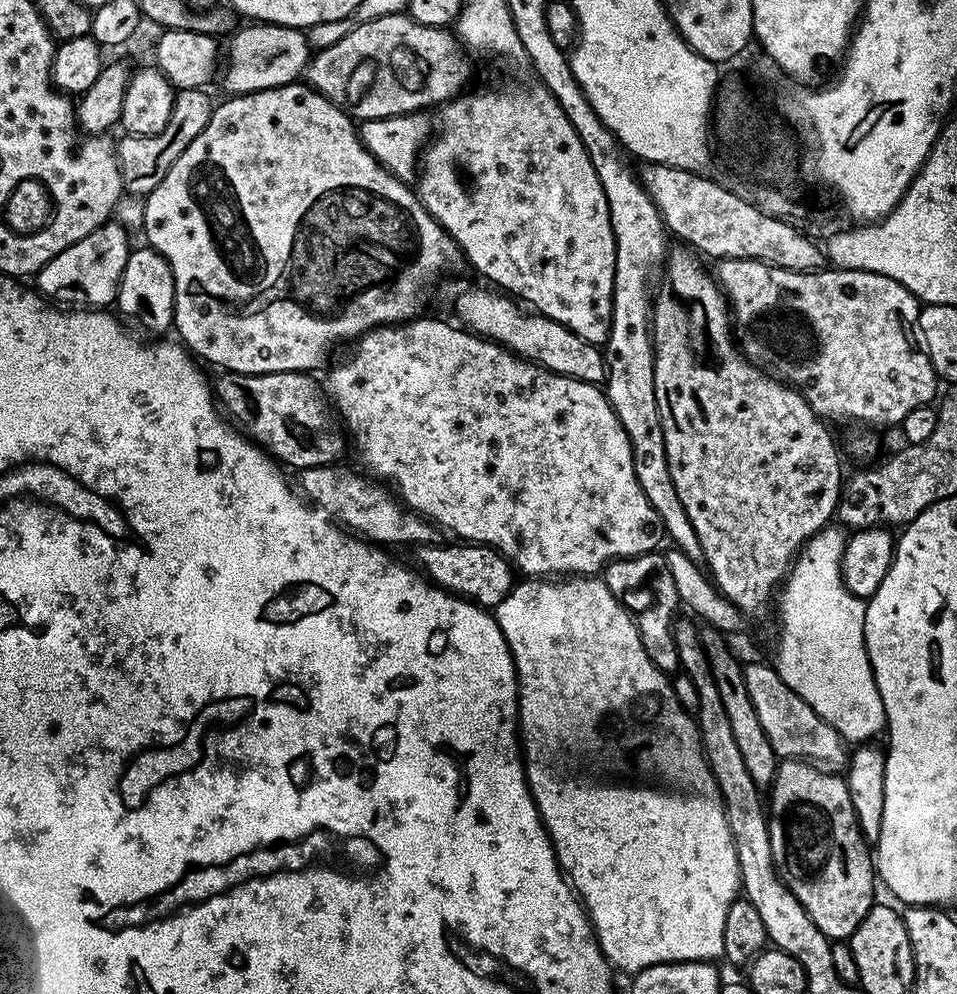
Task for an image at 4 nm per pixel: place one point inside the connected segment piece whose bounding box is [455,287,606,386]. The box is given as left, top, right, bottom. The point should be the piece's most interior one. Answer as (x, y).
(537, 338)

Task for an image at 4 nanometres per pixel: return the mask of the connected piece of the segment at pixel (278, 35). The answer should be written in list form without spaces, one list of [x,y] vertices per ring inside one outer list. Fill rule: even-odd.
[[[252,22],[247,26],[249,28],[237,27],[226,40],[228,48],[226,44],[222,76],[224,72],[224,88],[228,94],[244,96],[247,92],[261,92],[297,83],[312,57],[312,46],[307,35],[301,29],[287,28],[281,24]]]

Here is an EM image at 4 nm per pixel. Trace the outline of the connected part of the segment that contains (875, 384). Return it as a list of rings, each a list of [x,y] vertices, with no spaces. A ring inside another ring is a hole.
[[[721,259],[714,275],[724,293],[728,297],[730,315],[734,321],[734,336],[738,341],[738,347],[751,364],[767,370],[778,380],[783,380],[790,388],[801,392],[808,405],[816,411],[816,415],[825,422],[832,420],[857,420],[860,426],[871,426],[881,430],[887,424],[900,425],[910,414],[910,410],[931,405],[937,399],[936,384],[938,377],[934,366],[930,362],[927,352],[918,343],[918,325],[920,323],[921,301],[906,286],[894,282],[894,278],[886,278],[882,274],[863,272],[862,270],[850,270],[849,268],[829,267],[827,270],[814,272],[795,272],[785,268],[775,268],[773,264],[763,264],[761,260],[726,260]]]

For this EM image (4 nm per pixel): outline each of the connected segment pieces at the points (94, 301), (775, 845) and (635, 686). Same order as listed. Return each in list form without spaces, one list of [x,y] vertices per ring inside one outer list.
[[[117,222],[102,225],[98,230],[86,234],[86,238],[74,242],[74,246],[62,250],[62,254],[55,256],[47,266],[35,273],[35,287],[49,301],[60,306],[91,306],[100,310],[111,305],[128,261],[128,237],[128,229]]]
[[[781,759],[776,766],[770,795],[772,797],[766,800],[768,834],[772,861],[780,881],[792,891],[794,898],[798,898],[814,926],[818,926],[824,936],[833,942],[847,941],[874,903],[874,856],[856,820],[845,777],[806,760]]]
[[[576,574],[571,578],[524,578],[513,583],[512,590],[494,610],[494,615],[506,642],[510,646],[512,661],[516,667],[516,683],[518,685],[518,735],[522,741],[522,756],[524,759],[524,774],[528,777],[528,789],[532,792],[532,797],[536,803],[536,809],[540,812],[540,817],[544,820],[544,827],[548,830],[548,837],[552,839],[552,849],[556,851],[556,860],[560,863],[563,875],[569,884],[572,885],[573,892],[576,893],[584,911],[588,913],[588,920],[592,923],[592,928],[596,932],[596,940],[600,943],[600,951],[604,953],[608,963],[613,969],[620,968],[627,974],[641,972],[643,968],[649,968],[655,964],[681,964],[691,960],[706,960],[716,962],[724,955],[724,943],[722,942],[722,930],[726,930],[726,914],[730,906],[741,895],[740,886],[740,863],[738,854],[734,850],[734,838],[730,834],[730,826],[726,822],[726,810],[724,809],[724,799],[718,790],[718,782],[710,770],[710,766],[704,757],[704,748],[700,744],[700,730],[696,727],[693,713],[680,705],[678,698],[672,689],[672,680],[650,662],[646,650],[642,646],[642,638],[636,629],[636,622],[632,615],[628,613],[620,603],[610,594],[610,590],[605,586],[603,579],[592,574]]]

